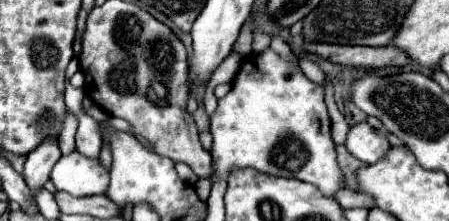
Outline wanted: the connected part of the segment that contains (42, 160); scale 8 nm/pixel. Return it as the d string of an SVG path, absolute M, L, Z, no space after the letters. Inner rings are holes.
M48 137L44 139L34 151L30 151L26 155L26 163L24 163L24 175L26 175L26 183L34 195L34 191L38 187L44 187L44 183L48 181L48 175L54 167L54 163L60 159L60 147L58 141Z

